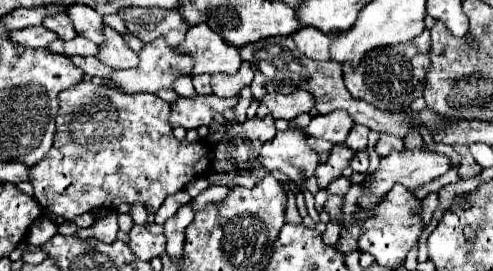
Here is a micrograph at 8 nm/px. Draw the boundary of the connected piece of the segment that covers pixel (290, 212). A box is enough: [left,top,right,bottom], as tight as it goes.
[285,189,302,224]

